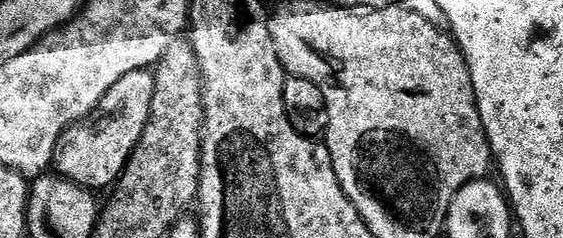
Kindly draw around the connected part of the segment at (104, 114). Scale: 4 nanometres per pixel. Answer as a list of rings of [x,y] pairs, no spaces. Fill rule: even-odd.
[[[152,69],[127,72],[127,76],[123,76],[123,80],[119,80],[119,84],[115,84],[115,88],[111,88],[107,96],[103,96],[103,100],[86,118],[79,119],[59,135],[57,144],[53,147],[52,169],[65,181],[74,182],[83,190],[98,192],[97,190],[107,189],[109,185],[112,187],[120,179],[133,150],[147,128],[151,116],[151,100],[154,96],[155,80]]]

